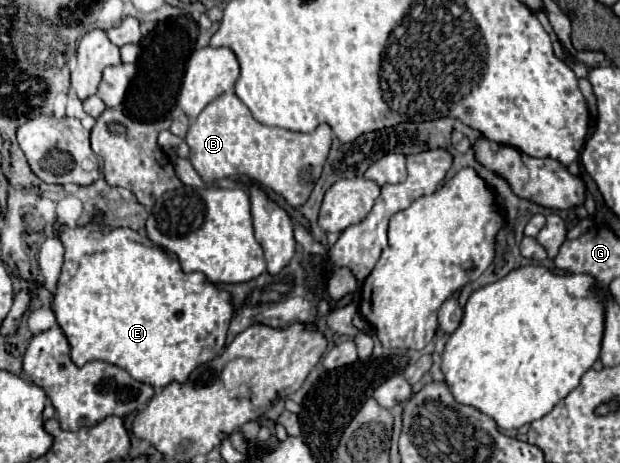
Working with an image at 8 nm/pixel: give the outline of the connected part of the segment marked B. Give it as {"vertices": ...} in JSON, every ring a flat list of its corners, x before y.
{"vertices":[[223,94,207,104,185,136,185,142,189,144,189,160,207,186,215,186,217,180,229,176,247,178,281,194,293,208,303,206,313,192,327,160,331,140,333,132,327,124,321,124,311,134,263,126,235,94]]}

